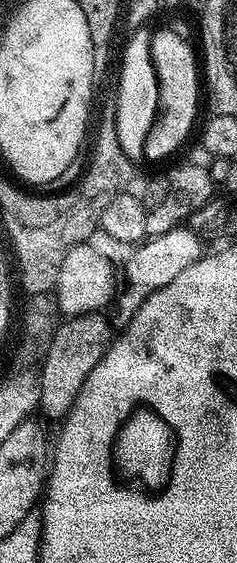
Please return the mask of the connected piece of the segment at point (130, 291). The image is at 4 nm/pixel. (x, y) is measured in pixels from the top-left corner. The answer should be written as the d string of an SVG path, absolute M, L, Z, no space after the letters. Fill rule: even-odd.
M179 226L172 229L162 236L147 239L140 245L137 245L131 254L130 260L125 262L122 273L123 286L115 295L114 307L116 306L117 327L123 328L130 324L139 308L154 292L170 284L175 276L184 272L186 268L196 263L200 257L203 257L204 248L199 236L188 226ZM124 280L126 282L124 286Z

